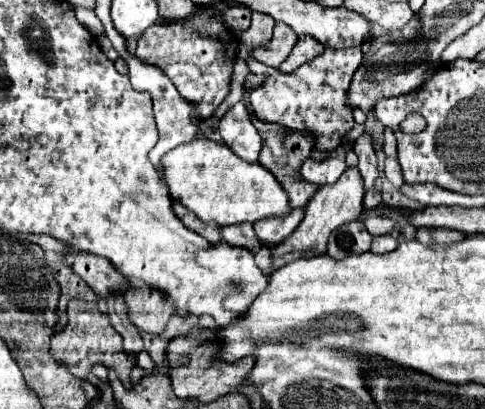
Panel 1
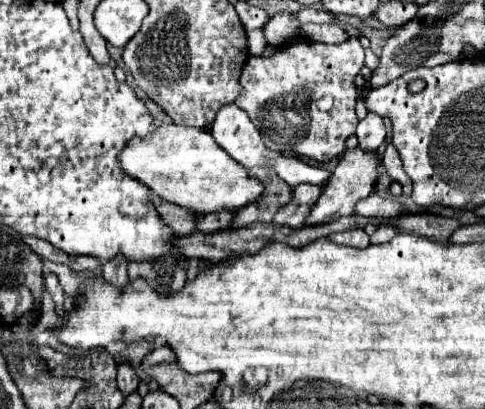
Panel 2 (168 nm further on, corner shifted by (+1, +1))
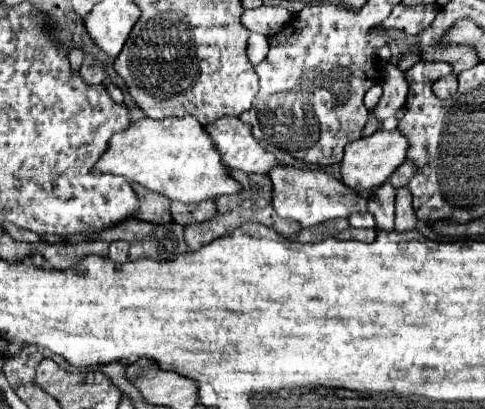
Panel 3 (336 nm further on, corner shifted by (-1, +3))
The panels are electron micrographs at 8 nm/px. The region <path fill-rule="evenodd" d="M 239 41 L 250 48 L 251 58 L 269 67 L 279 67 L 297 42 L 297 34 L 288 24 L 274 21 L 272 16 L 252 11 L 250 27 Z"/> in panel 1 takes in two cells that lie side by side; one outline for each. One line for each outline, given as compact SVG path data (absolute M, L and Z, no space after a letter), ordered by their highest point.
M252 11L250 27L239 35L239 41L250 49L267 46L272 40L275 24L272 16Z
M277 22L270 43L264 47L250 49L251 58L259 60L265 66L279 67L288 58L296 42L297 34L291 30L290 26Z

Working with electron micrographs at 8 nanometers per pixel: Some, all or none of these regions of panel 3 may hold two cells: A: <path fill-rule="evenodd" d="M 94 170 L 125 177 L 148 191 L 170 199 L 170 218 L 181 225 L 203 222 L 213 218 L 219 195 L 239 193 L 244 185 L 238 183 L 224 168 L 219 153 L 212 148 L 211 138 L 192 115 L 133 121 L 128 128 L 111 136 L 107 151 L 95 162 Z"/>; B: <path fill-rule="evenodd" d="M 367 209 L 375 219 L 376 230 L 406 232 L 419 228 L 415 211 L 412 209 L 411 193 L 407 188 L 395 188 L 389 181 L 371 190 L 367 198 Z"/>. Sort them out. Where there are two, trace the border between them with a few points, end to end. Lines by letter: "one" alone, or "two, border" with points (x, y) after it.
A: two, border (170, 200), (181, 200), (184, 203), (196, 203), (205, 199), (216, 201)
B: two, border (396, 188), (394, 197), (394, 229)

